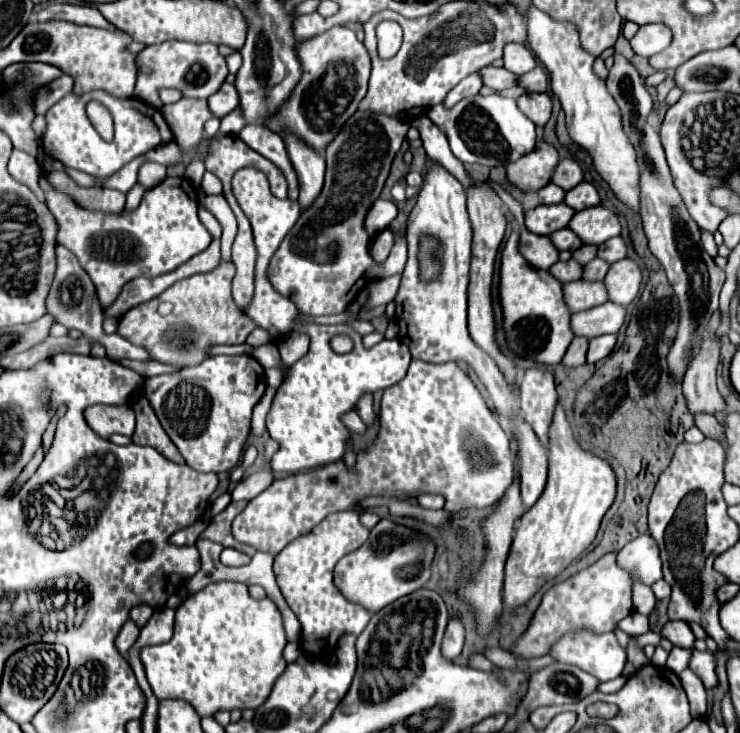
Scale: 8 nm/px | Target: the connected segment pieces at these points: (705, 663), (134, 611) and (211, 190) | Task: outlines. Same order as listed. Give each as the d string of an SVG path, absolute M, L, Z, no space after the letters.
M694 649L688 667L702 679L706 689L712 689L716 685L716 673L714 673L716 661L714 661L712 653L708 653L708 651L700 653L700 651Z
M144 603L142 605L134 605L130 609L130 619L136 621L138 627L144 627L148 623L148 619L152 617L152 613L154 613L154 609L150 605L144 605Z
M206 171L200 189L202 189L206 195L220 195L222 194L222 183L220 183L220 179L218 179L216 175L212 175L212 173Z

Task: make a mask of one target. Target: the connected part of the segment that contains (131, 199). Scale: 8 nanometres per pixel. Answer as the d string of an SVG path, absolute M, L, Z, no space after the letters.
M134 185L128 193L126 193L126 209L124 211L134 211L138 205L140 205L140 201L142 201L142 195L144 195L144 189L140 187L140 185Z

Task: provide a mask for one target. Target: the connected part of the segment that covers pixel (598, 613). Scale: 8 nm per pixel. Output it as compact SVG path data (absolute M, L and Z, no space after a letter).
M608 553L598 559L588 569L576 573L568 581L554 585L536 609L528 631L512 647L518 657L540 657L550 651L550 647L566 633L574 629L592 629L598 633L612 631L618 621L632 613L632 589L630 577L616 565L616 553Z

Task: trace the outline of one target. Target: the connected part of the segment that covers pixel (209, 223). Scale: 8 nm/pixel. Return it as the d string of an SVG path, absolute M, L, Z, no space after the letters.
M198 205L198 217L200 217L200 221L206 225L206 229L212 233L212 237L220 237L222 227L220 227L218 219L216 219L204 205Z

